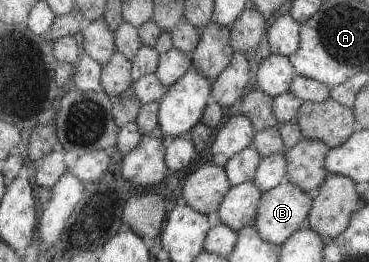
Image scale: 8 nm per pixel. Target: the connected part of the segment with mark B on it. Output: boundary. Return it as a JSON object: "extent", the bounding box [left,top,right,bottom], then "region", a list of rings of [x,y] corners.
{"extent":[254,180,312,244],"region":[[[282,180],[274,188],[262,193],[256,204],[254,232],[264,242],[282,244],[296,230],[304,226],[312,194]]]}

